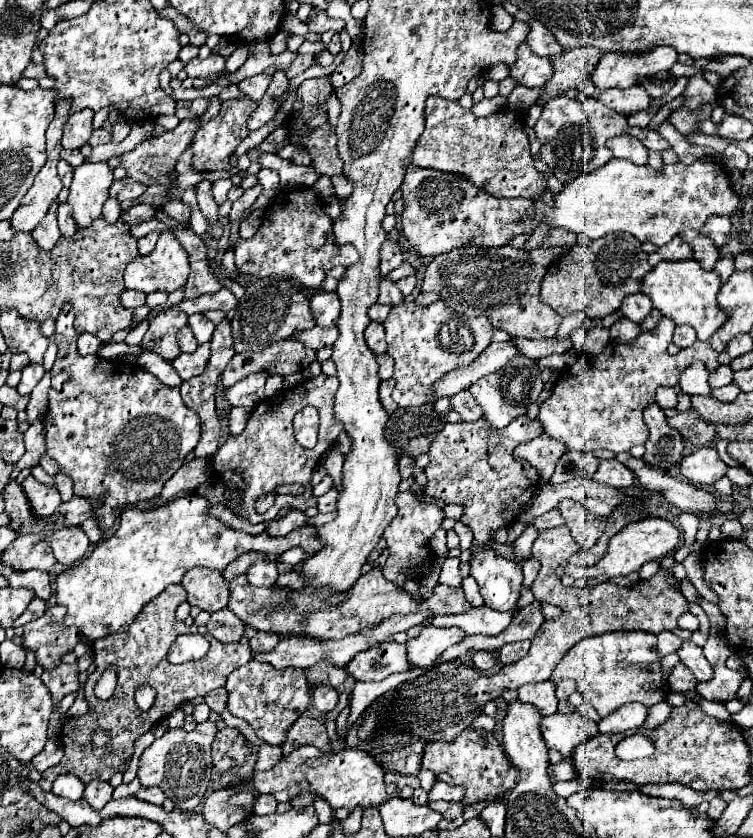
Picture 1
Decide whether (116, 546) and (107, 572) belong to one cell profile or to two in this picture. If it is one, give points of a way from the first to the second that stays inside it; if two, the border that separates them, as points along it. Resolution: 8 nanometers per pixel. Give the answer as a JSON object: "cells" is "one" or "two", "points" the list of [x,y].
{"cells":"one","points":[[110,559]]}

